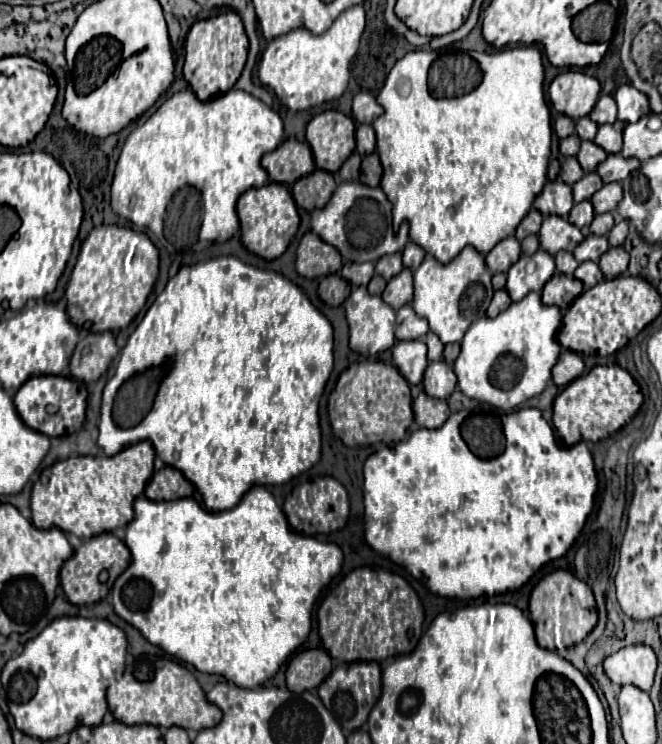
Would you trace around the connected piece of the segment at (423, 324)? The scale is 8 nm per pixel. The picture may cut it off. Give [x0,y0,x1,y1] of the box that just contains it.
[396,305,428,339]

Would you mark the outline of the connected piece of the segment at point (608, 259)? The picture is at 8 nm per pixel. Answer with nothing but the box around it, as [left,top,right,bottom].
[598,247,630,279]

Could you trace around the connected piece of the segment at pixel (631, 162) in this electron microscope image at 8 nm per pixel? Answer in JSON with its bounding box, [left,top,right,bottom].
[596,155,640,183]

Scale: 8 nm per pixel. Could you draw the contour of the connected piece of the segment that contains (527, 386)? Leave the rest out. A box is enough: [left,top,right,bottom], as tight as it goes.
[454,293,562,409]

